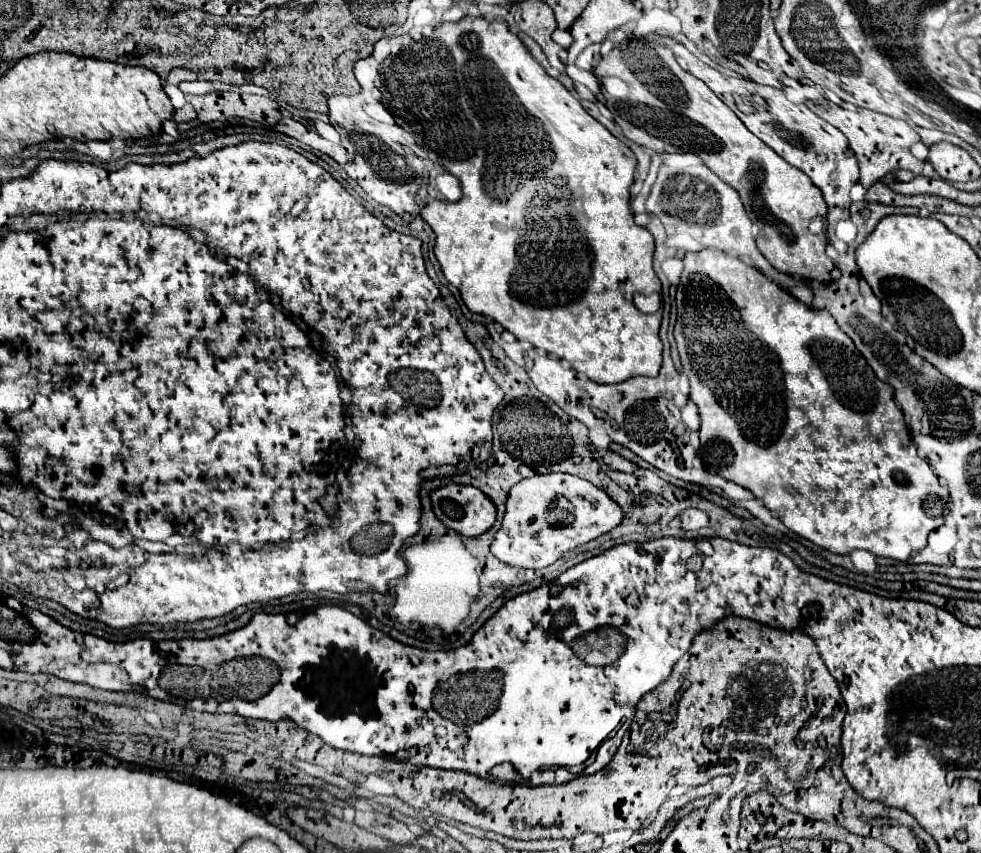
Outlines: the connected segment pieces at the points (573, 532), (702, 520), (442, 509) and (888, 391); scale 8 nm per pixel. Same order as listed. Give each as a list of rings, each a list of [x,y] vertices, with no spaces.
[[[546,474],[546,476],[532,476],[530,480],[522,480],[518,484],[518,490],[508,494],[506,502],[506,514],[502,520],[502,528],[496,534],[496,540],[492,544],[492,554],[510,564],[520,568],[546,568],[562,558],[568,550],[574,550],[576,546],[582,546],[612,528],[616,528],[622,522],[624,514],[622,508],[600,488],[590,484],[588,480],[582,480],[572,474]]]
[[[688,508],[688,510],[680,512],[680,520],[682,520],[682,528],[684,530],[698,530],[698,528],[708,524],[706,512],[696,510],[696,508]]]
[[[448,484],[430,494],[432,508],[444,526],[466,538],[482,536],[496,522],[496,508],[482,490],[474,486]]]
[[[706,248],[700,252],[688,252],[684,256],[684,272],[676,290],[676,306],[678,306],[678,314],[676,314],[674,338],[676,338],[676,344],[680,346],[684,374],[690,380],[690,398],[694,400],[694,404],[698,404],[698,410],[700,410],[700,420],[702,420],[700,422],[700,456],[702,452],[706,452],[706,460],[702,462],[706,464],[708,470],[750,490],[792,532],[822,546],[832,554],[848,554],[850,550],[862,548],[872,552],[874,556],[902,560],[902,558],[910,558],[912,554],[916,554],[926,546],[928,534],[934,532],[944,522],[948,492],[946,488],[940,486],[936,474],[926,464],[926,460],[916,454],[916,446],[910,440],[904,414],[898,410],[894,402],[892,388],[876,378],[874,370],[868,366],[864,356],[856,350],[854,342],[836,326],[830,312],[806,306],[804,302],[796,300],[790,292],[780,288],[776,282],[768,280],[754,266],[748,266],[742,260],[712,248]]]

